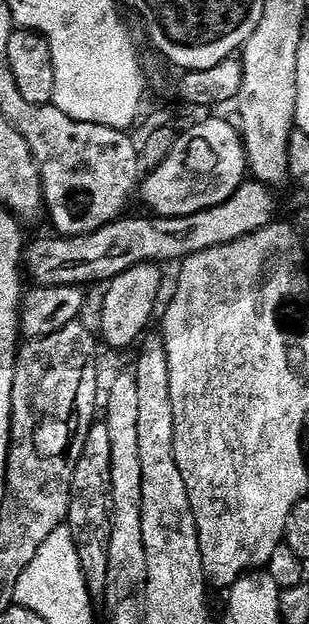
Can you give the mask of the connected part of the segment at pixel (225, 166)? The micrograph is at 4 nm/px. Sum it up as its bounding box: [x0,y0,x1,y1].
[137,118,248,218]

